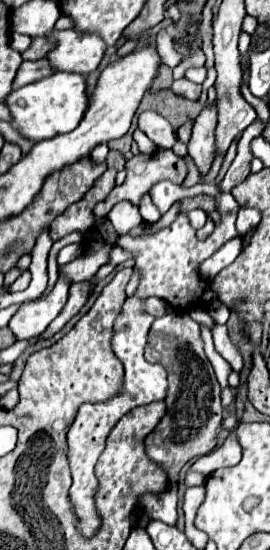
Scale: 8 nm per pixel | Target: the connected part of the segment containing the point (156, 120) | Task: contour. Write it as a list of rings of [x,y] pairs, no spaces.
[[[141,112],[137,118],[137,128],[145,132],[163,150],[171,150],[177,142],[177,136],[171,130],[171,124],[157,112]]]

